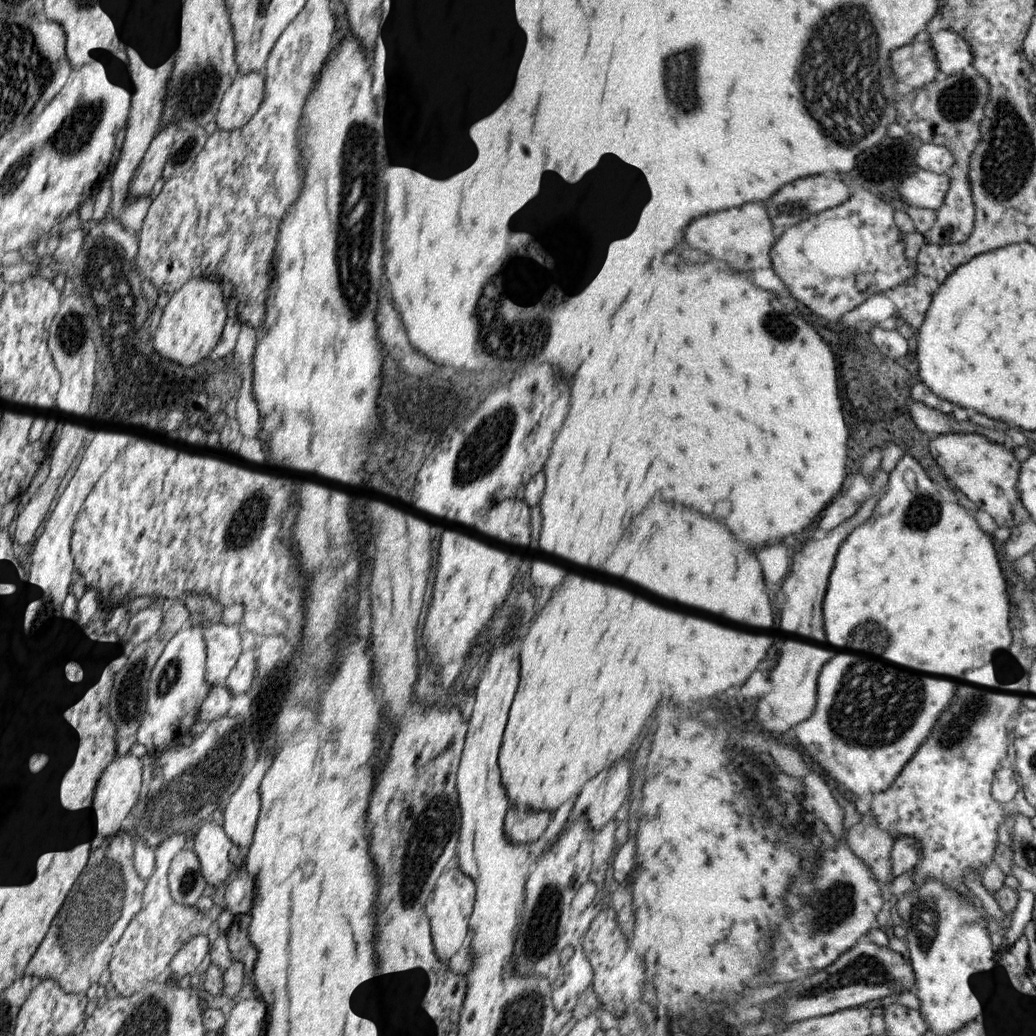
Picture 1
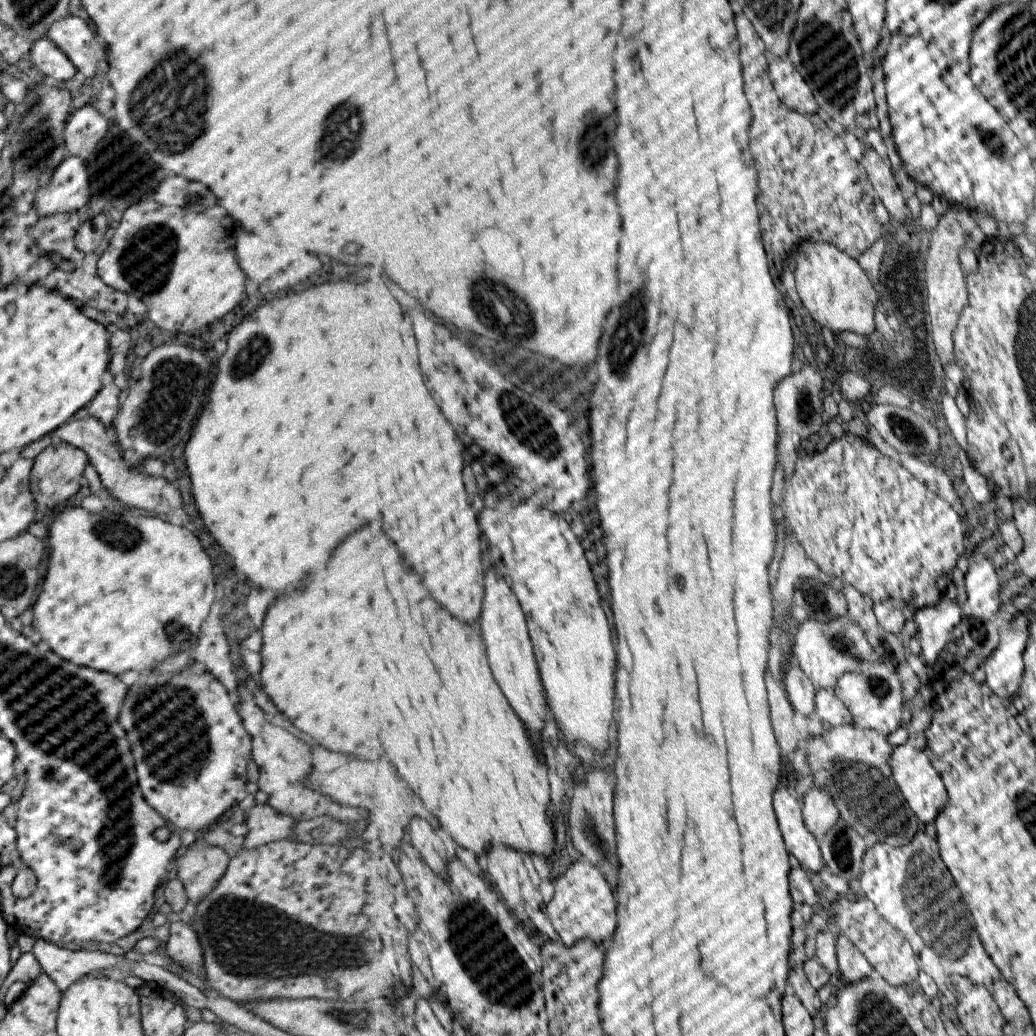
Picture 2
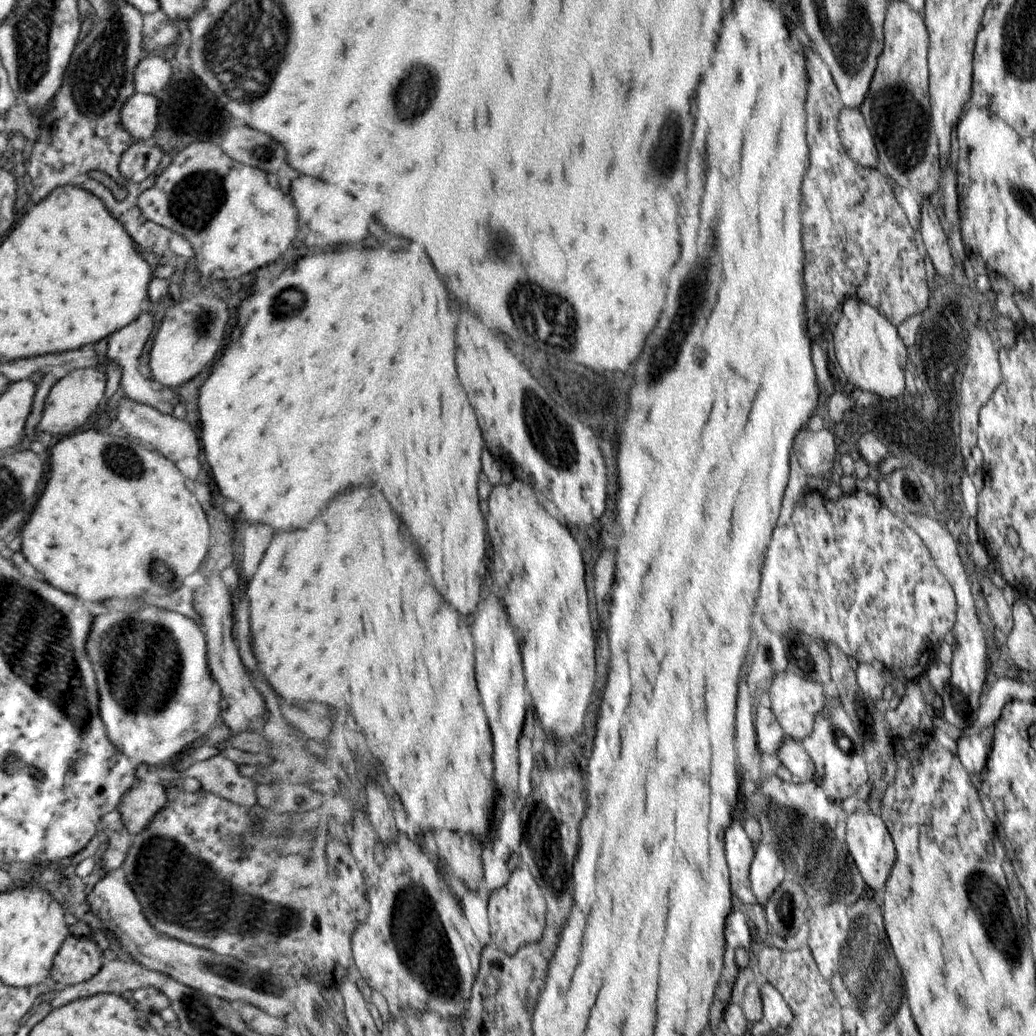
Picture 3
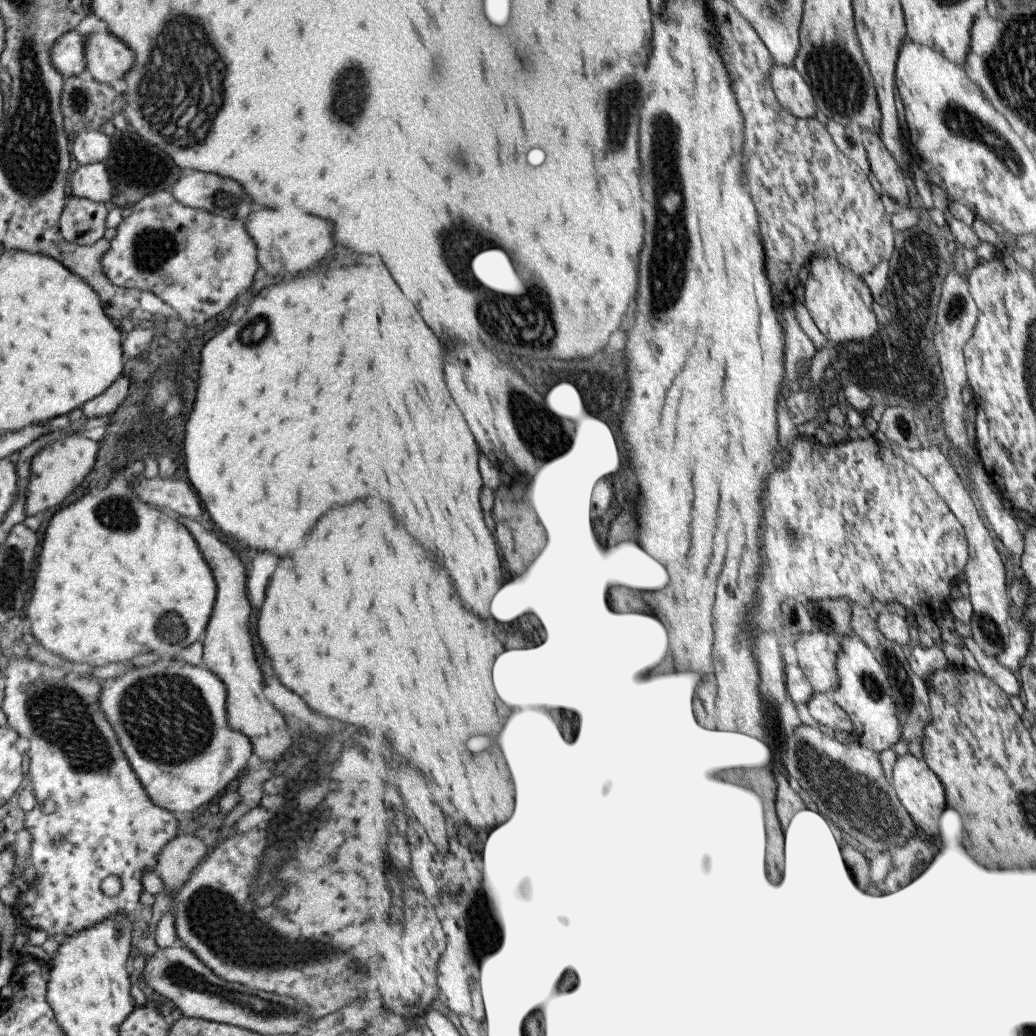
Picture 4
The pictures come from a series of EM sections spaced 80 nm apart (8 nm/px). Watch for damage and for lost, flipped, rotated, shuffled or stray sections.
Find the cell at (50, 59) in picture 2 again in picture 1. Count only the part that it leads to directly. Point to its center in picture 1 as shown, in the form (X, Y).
(952, 54)

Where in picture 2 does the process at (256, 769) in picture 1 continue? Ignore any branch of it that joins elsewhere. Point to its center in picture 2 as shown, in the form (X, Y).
(791, 815)

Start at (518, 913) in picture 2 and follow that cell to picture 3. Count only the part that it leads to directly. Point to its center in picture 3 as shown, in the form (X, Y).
(463, 855)

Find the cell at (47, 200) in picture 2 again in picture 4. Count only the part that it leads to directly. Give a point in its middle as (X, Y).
(89, 181)

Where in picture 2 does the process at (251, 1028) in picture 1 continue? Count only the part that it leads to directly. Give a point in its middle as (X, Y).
(800, 1023)

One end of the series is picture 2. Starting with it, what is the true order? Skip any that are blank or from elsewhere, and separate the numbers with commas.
2, 3, 4, 1

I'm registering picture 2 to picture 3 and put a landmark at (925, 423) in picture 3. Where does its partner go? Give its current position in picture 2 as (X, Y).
(905, 359)

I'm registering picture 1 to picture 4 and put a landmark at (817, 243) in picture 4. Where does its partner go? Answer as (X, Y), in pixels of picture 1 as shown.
(215, 253)

